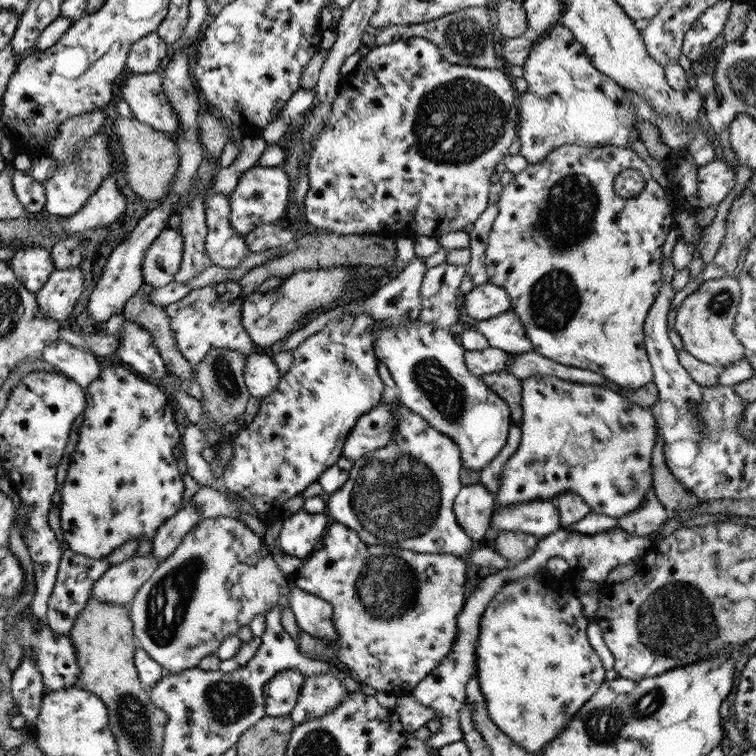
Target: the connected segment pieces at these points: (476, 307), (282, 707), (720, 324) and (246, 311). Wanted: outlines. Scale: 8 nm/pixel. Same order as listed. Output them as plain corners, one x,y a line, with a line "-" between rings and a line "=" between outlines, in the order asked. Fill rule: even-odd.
485,283
464,294
464,310
476,321
486,321
511,311
511,298
499,285
=
296,669
280,671
264,685
266,714
270,717
289,715
298,702
302,684
307,676
=
733,277
704,281
698,290
687,296
677,308
674,320
674,329
682,339
683,348
698,360
719,369
743,359
747,352
732,329
741,296
738,280
=
342,267
296,272
284,279
282,286
276,291
266,293
256,291
244,296
245,302
241,307
241,324
246,329
252,342
263,348
276,347
288,335
292,334
294,330
297,330
299,326
304,326
306,322
311,321
314,316
324,313
324,311
330,311
330,306
344,294
344,290
356,290
355,288
352,289
356,282
354,280
354,272
345,270

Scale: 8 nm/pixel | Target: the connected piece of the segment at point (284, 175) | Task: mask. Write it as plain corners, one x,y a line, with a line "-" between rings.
260,163
245,170
230,197
230,223
238,234
244,236
260,224
278,223
288,208
291,186
288,173
283,166
262,166

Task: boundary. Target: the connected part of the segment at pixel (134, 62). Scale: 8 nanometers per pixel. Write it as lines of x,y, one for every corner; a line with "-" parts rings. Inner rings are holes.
156,31
145,34
130,49
126,69
135,73
156,72
159,64
171,53
167,45

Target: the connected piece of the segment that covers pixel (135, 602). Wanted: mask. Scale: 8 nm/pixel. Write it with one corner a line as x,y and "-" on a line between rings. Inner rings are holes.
220,516
216,519
205,518
188,534
184,535
184,539
180,545
174,549
171,555
168,555
164,561
160,562
158,568
152,573
152,577
148,578
146,582
137,590
135,597
131,600
128,609
129,617
133,624
133,633
138,645
144,649
150,658
153,658
160,666
169,670
170,673
179,673
186,669
198,667
200,660
205,656
214,654
216,649
222,645
222,641
230,635
237,635
238,629
244,625
250,624
254,616
259,614
266,614
270,608
278,605
280,610
284,607
290,606
290,582
291,576
282,572
276,561
273,558
273,552
263,541
263,537
258,536
250,527
248,527
242,520
237,518

